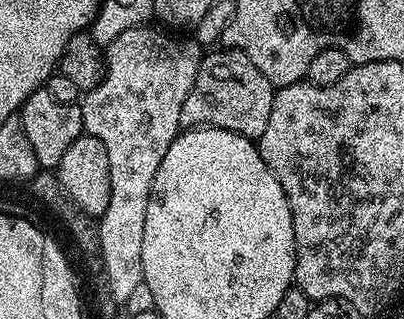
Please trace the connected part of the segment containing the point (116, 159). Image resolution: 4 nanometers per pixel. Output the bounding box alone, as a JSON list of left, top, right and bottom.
[80,27,204,300]

